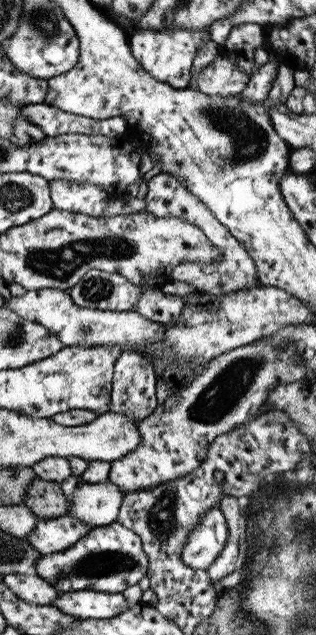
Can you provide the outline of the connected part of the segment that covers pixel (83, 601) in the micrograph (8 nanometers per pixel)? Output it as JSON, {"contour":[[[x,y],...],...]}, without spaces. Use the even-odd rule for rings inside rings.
{"contour":[[[75,590],[64,592],[53,604],[62,613],[78,619],[110,619],[130,610],[121,593]]]}

